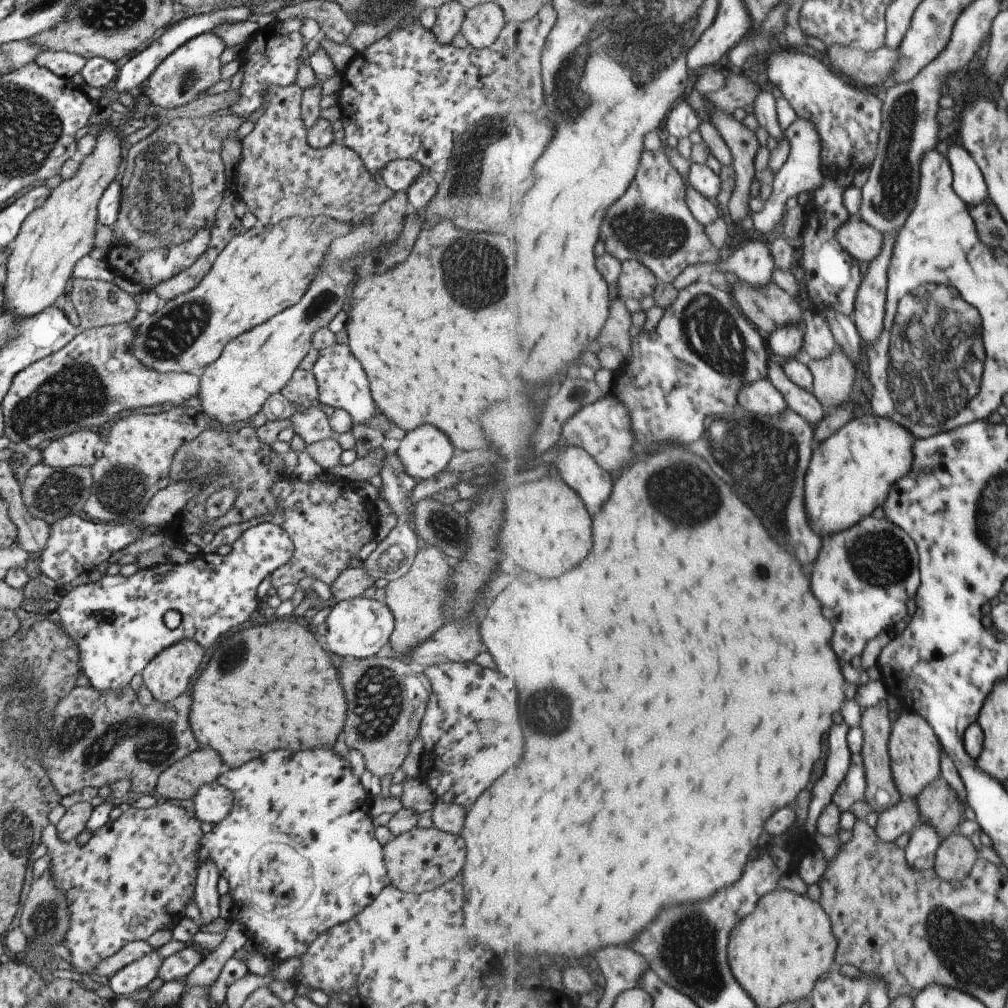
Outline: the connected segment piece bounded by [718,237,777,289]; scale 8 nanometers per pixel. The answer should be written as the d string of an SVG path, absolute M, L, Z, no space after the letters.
M772 237L767 241L749 239L739 246L726 261L719 262L719 270L733 272L739 279L756 286L760 289L772 280L776 269L776 260L772 253Z

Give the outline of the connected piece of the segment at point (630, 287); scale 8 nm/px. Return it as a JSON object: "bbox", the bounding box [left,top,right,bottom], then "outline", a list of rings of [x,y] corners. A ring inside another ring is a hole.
{"bbox":[617,260,658,301],"outline":[[[626,260],[622,263],[622,275],[617,282],[620,298],[641,301],[645,296],[651,296],[656,291],[658,279],[640,260]]]}

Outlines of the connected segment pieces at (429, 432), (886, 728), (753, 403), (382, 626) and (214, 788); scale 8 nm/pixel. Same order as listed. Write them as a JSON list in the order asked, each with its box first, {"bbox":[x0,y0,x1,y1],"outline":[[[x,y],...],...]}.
[{"bbox":[395,423,453,480],"outline":[[[425,423],[406,432],[395,454],[408,475],[414,480],[425,480],[446,467],[453,450],[449,437],[441,429]]]},{"bbox":[861,700,901,813],"outline":[[[883,700],[877,706],[866,708],[863,713],[861,727],[864,730],[864,745],[861,754],[867,767],[867,803],[873,810],[880,813],[883,809],[896,805],[901,800],[901,794],[898,791],[892,772],[890,757],[890,736],[894,726],[889,704]]]},{"bbox":[738,378,788,415],"outline":[[[769,378],[744,384],[738,401],[748,414],[755,415],[780,415],[788,407],[783,393]]]},{"bbox":[323,596,394,659],"outline":[[[362,596],[347,599],[332,606],[325,624],[327,632],[323,635],[323,640],[325,640],[327,652],[354,659],[375,655],[383,644],[387,644],[394,629],[394,620],[385,602],[366,599]]]},{"bbox":[191,781,233,825],"outline":[[[213,781],[197,788],[191,800],[192,816],[200,822],[214,825],[229,812],[233,797],[226,788]]]}]

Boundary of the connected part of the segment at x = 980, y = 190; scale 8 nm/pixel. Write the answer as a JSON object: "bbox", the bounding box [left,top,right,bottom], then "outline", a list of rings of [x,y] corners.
{"bbox":[948,144,990,207],"outline":[[[953,144],[948,150],[954,170],[954,189],[971,207],[983,204],[990,198],[983,171],[964,145]]]}

